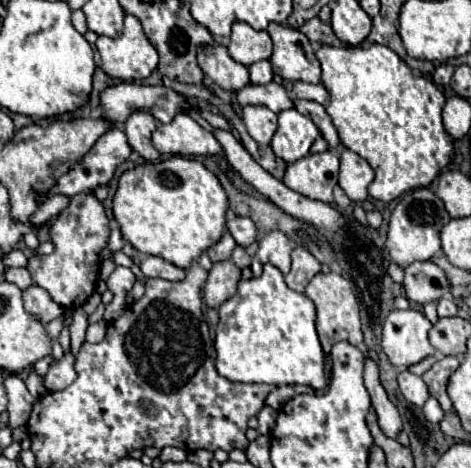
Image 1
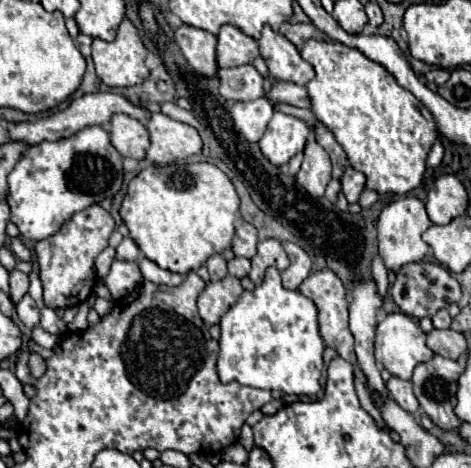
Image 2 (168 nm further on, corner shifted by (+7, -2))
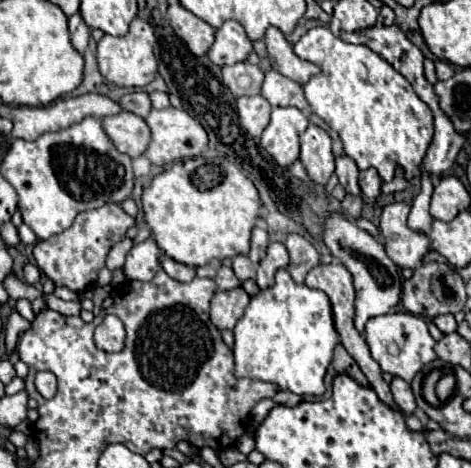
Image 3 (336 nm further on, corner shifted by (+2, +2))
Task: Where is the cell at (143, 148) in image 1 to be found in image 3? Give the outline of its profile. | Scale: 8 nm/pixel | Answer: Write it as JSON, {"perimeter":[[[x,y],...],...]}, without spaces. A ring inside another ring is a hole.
{"perimeter":[[[119,111],[117,115],[103,117],[101,123],[117,151],[127,153],[129,157],[139,157],[145,153],[149,145],[149,127],[139,115]]]}

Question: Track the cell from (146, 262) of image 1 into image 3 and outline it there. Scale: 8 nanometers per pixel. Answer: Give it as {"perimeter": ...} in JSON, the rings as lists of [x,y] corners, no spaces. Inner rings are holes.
{"perimeter":[[[159,255],[159,261],[161,261],[161,267],[165,269],[165,273],[177,281],[191,281],[195,277],[195,269],[189,267],[189,265],[183,265],[183,263],[177,263],[173,261],[171,257],[167,255]]]}

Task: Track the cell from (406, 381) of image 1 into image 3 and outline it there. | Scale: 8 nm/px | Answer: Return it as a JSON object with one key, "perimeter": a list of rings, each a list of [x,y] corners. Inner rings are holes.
{"perimeter":[[[393,377],[391,381],[391,393],[393,393],[393,399],[395,399],[395,405],[405,413],[405,415],[411,415],[417,405],[415,405],[415,397],[411,393],[411,385],[403,379],[397,379]]]}

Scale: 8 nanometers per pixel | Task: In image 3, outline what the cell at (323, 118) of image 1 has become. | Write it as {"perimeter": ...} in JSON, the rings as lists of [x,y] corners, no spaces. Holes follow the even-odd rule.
{"perimeter":[[[337,157],[335,159],[337,161],[337,169],[335,169],[335,173],[337,173],[337,177],[339,177],[339,183],[345,187],[345,191],[347,193],[351,193],[351,195],[355,195],[355,197],[361,197],[361,199],[365,199],[365,195],[361,193],[361,189],[359,189],[359,183],[357,183],[357,165],[355,165],[355,161],[353,159],[349,159],[349,157]]]}

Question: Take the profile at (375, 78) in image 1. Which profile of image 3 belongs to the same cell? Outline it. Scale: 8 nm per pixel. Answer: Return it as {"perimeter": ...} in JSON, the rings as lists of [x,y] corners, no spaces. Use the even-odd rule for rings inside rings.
{"perimeter":[[[327,27],[309,29],[295,43],[293,51],[299,59],[321,67],[321,73],[303,85],[305,99],[311,105],[311,113],[337,131],[345,155],[351,157],[359,169],[375,167],[383,181],[393,179],[395,165],[405,169],[407,179],[419,173],[421,161],[433,139],[433,113],[401,73],[373,49],[345,43]]]}

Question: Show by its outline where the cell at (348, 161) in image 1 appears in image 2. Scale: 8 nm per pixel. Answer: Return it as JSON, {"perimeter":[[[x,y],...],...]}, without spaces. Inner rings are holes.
{"perimeter":[[[346,167],[340,181],[342,181],[342,193],[348,199],[348,203],[358,203],[358,197],[364,191],[366,177],[360,171],[356,171],[354,167]]]}

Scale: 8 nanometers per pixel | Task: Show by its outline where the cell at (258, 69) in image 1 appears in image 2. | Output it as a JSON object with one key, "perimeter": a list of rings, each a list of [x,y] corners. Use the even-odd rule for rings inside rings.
{"perimeter":[[[240,65],[232,69],[220,69],[220,95],[230,101],[252,101],[264,95],[264,79],[254,65]]]}

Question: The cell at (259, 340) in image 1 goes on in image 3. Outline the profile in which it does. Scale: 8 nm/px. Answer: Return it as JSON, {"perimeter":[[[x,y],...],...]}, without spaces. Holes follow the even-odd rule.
{"perimeter":[[[285,269],[275,275],[275,285],[255,295],[235,329],[235,377],[251,377],[275,383],[297,395],[325,393],[323,377],[333,359],[339,335],[333,325],[329,297],[307,285],[297,285]]]}

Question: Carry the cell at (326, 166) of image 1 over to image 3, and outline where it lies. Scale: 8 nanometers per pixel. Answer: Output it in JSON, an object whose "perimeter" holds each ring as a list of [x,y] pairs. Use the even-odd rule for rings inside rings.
{"perimeter":[[[309,123],[309,127],[299,135],[301,143],[301,163],[313,183],[325,185],[335,171],[335,157],[331,153],[331,137],[325,129]]]}

